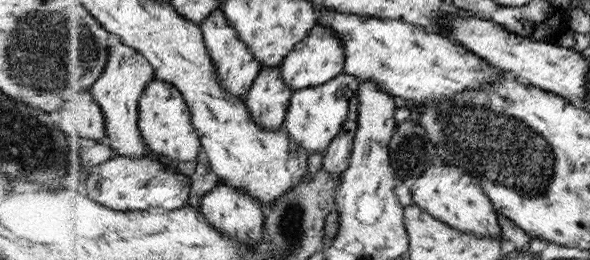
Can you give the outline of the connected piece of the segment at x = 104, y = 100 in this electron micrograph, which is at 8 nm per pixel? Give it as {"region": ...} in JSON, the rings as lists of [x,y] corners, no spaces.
{"region":[[[120,40],[112,46],[111,60],[104,76],[95,83],[92,92],[107,116],[109,142],[117,150],[115,157],[131,156],[141,159],[147,156],[148,142],[140,127],[140,100],[149,84],[156,80],[156,69],[148,57],[143,56],[137,48],[133,48]]]}

